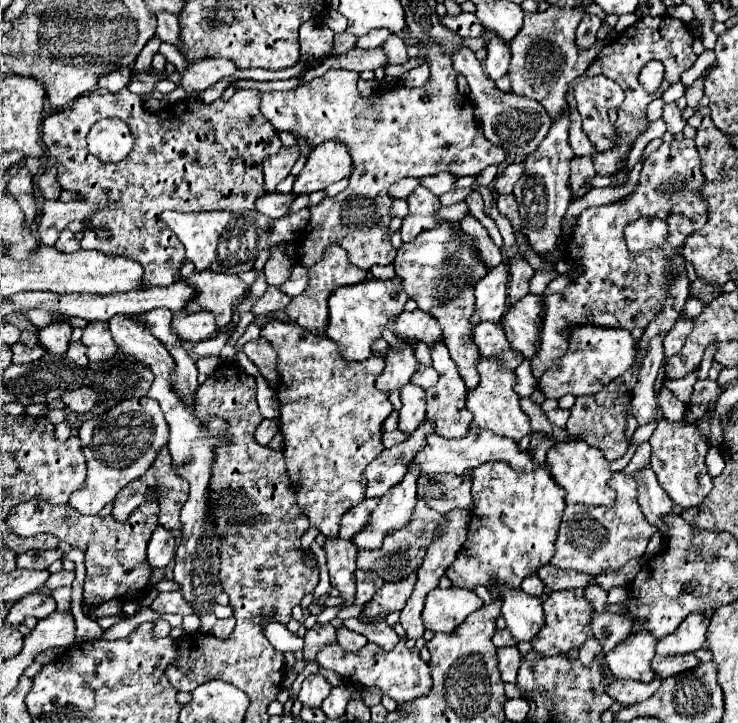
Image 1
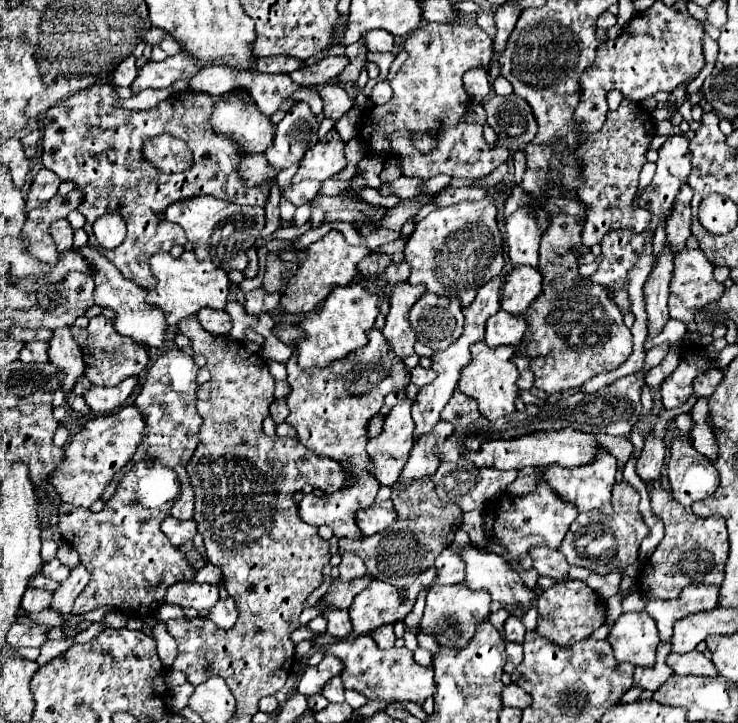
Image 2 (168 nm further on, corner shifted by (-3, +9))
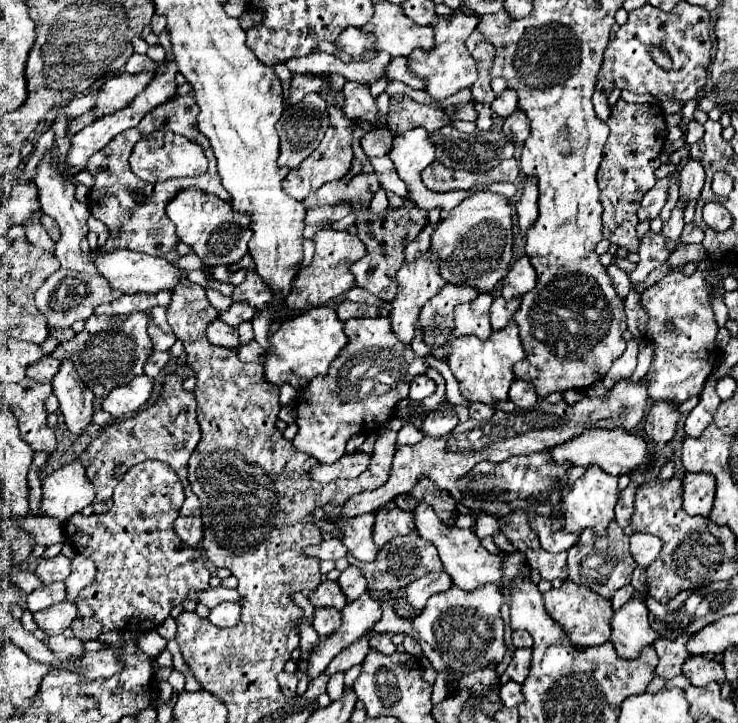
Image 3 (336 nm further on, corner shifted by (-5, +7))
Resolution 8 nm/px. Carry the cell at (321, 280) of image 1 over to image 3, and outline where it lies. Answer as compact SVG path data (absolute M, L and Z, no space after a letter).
M323 229L315 237L315 257L309 267L301 269L295 277L295 285L291 287L291 293L287 295L287 307L293 311L305 311L317 305L327 303L329 299L349 291L355 285L355 279L349 271L351 263L359 261L365 255L365 245L359 241L359 237L349 235L345 231L331 231Z

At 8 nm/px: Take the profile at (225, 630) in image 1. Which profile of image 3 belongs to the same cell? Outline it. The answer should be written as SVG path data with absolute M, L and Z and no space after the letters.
M225 601L211 611L209 621L217 627L233 627L235 623L239 623L239 617L241 617L241 605Z

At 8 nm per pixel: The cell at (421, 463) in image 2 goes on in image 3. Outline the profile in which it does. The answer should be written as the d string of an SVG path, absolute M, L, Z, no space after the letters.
M435 411L423 419L421 435L423 437L443 437L459 423L457 415L451 411Z

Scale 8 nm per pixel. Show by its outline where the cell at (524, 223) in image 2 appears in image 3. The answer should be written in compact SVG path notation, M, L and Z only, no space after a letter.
M525 179L523 181L523 195L521 199L515 203L517 207L517 217L519 217L519 229L521 235L527 237L529 229L535 225L535 219L539 217L539 205L537 205L537 185L535 179Z

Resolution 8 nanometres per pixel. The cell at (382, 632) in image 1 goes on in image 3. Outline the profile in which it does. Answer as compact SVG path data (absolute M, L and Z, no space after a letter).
M375 633L375 635L371 635L369 645L371 645L373 649L381 651L383 655L391 655L391 653L395 653L395 651L397 651L397 647L393 645L393 641L391 641L391 635L389 635L389 633Z

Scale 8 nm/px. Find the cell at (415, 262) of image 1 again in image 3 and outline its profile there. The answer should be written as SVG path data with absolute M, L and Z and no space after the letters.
M473 193L461 205L449 211L447 219L441 219L431 235L431 253L439 257L439 273L445 283L465 285L479 293L495 289L497 281L509 271L513 257L513 231L511 231L511 207L503 195Z

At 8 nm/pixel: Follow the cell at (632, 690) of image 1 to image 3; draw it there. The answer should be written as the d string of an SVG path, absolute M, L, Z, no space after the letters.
M677 637L677 639L659 639L655 641L655 651L659 655L659 665L655 667L655 675L663 679L673 679L681 675L681 665L689 657L685 643L689 637Z

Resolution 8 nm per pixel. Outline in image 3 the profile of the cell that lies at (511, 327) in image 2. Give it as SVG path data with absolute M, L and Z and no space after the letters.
M497 297L491 305L491 327L493 331L501 331L509 325L509 321L515 317L515 313L519 311L521 299L515 301L507 301L503 297Z

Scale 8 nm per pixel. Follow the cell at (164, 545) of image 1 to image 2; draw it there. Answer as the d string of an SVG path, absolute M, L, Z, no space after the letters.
M165 517L163 525L161 525L161 531L169 537L169 541L175 545L175 547L181 547L185 545L189 539L195 537L197 533L197 527L195 527L195 521L189 519L189 521L179 521L175 517Z

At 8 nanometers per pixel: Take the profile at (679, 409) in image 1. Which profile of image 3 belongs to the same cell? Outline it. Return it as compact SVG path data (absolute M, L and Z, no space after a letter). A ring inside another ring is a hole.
M709 259L697 261L697 269L693 275L683 275L683 265L673 267L667 277L647 287L641 295L641 303L651 317L647 337L655 345L653 363L647 373L647 377L651 377L649 393L653 401L667 399L671 403L683 403L689 397L699 395L703 383L717 365L719 351L715 347L715 335L719 327L715 323L715 313L711 305L711 285L705 279L709 269ZM667 321L673 321L673 333L665 331Z

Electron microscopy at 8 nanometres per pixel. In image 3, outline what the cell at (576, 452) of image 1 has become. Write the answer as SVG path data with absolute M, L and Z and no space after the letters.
M589 467L569 489L569 493L563 497L563 505L565 505L565 531L575 531L581 533L585 527L591 527L595 531L595 535L603 535L607 533L609 523L615 517L615 503L617 503L617 481L619 477L613 477L609 473L603 473L603 469L595 469Z

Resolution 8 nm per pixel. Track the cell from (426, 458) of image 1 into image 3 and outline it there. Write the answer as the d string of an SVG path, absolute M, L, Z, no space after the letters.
M585 429L583 433L571 437L569 441L547 449L547 453L553 457L557 465L567 465L567 463L579 467L595 465L611 475L623 475L635 469L647 469L651 465L651 455L643 437L627 433L623 429Z

